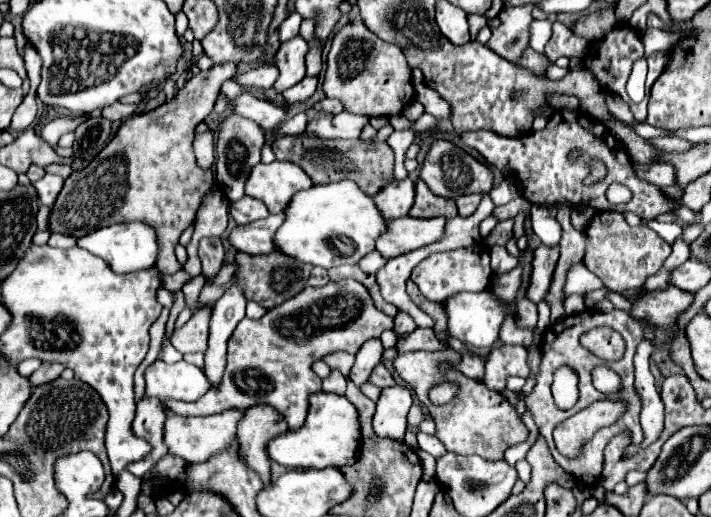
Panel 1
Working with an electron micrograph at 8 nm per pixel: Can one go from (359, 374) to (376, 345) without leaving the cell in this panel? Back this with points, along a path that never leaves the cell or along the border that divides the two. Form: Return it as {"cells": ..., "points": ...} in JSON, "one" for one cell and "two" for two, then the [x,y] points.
{"cells":"one","points":[[364,360]]}

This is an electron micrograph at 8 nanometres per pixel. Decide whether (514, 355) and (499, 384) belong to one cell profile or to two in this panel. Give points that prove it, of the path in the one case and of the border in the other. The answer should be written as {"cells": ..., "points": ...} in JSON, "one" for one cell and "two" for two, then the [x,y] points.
{"cells":"one","points":[[493,371]]}

